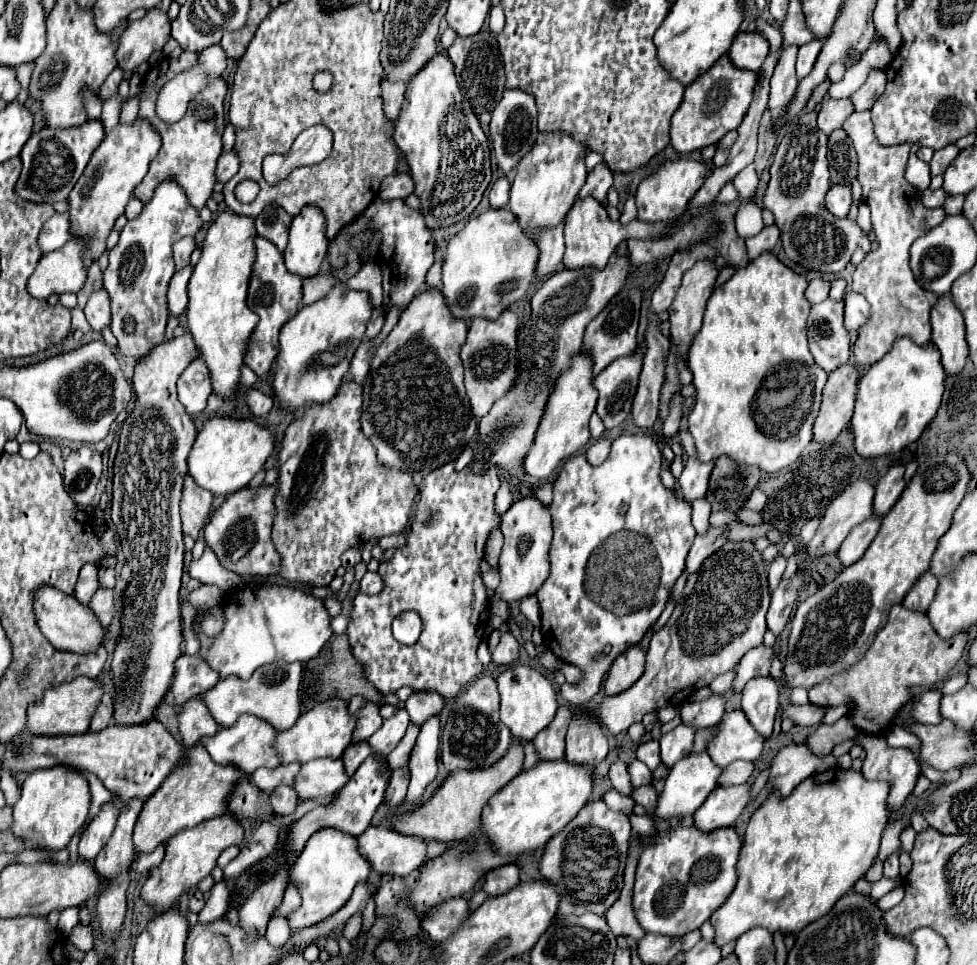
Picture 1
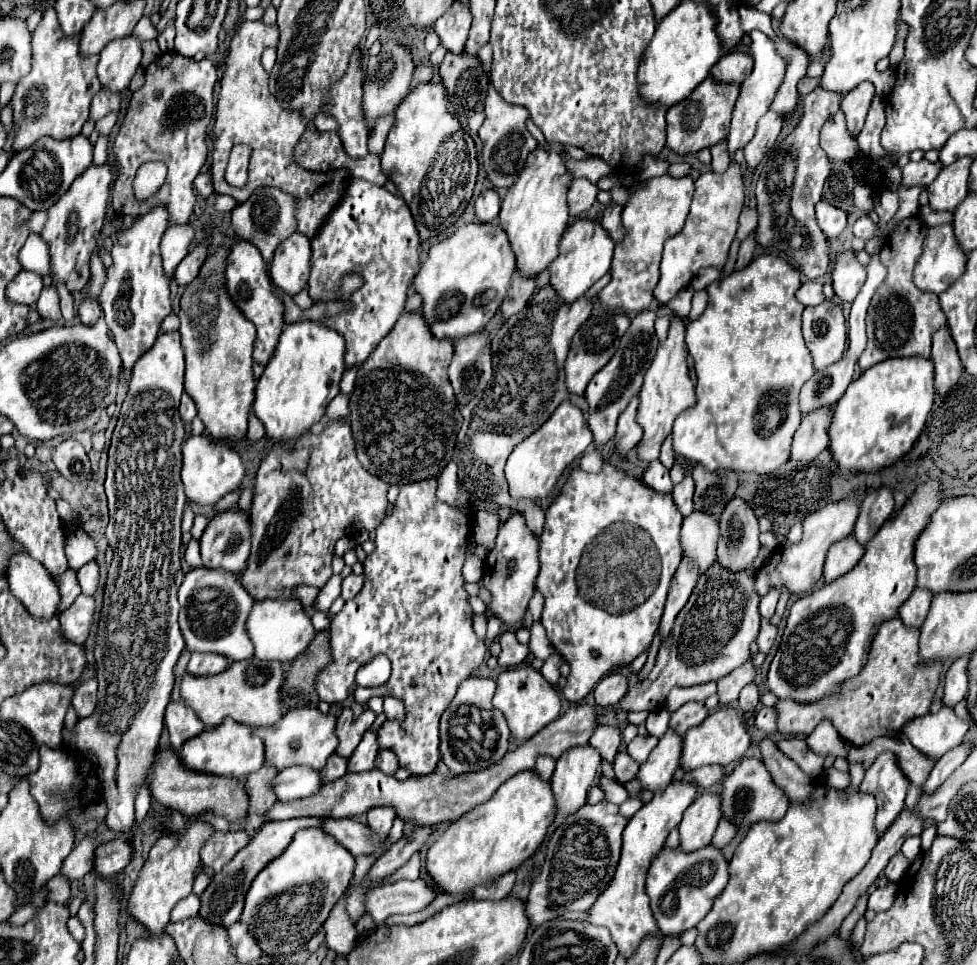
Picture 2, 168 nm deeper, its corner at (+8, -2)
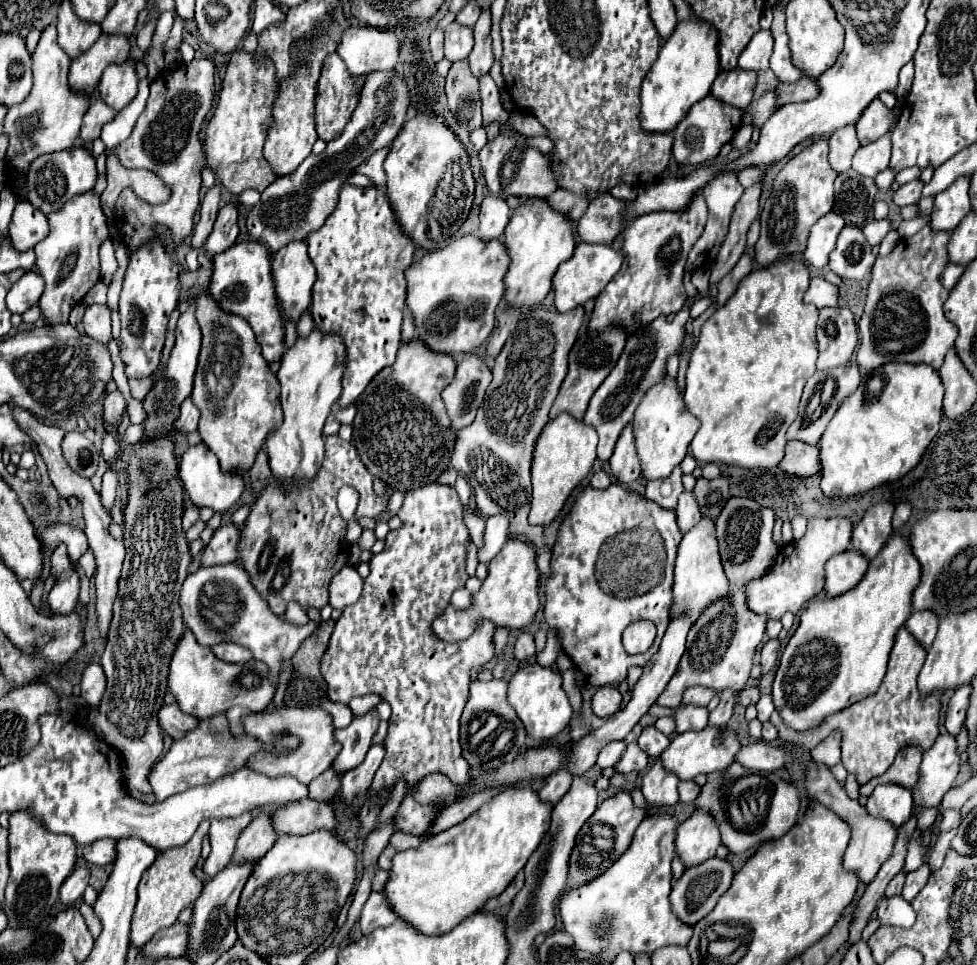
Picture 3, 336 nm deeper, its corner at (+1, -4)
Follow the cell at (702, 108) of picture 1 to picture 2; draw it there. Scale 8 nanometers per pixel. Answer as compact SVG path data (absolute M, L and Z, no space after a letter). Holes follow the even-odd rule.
M706 78L686 102L678 102L678 106L670 106L666 112L666 122L668 122L668 140L666 146L676 152L676 154L694 154L702 148L710 148L718 142L722 142L728 134L730 126L730 116L734 102L738 98L738 84L722 84L716 82L714 78Z

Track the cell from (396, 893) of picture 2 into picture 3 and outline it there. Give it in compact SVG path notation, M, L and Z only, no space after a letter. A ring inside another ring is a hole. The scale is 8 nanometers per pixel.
M371 892L369 900L365 902L363 910L361 910L361 918L359 918L359 926L363 934L373 932L375 928L381 926L389 926L397 920L395 912L389 908L389 904L385 902L385 896L381 892Z

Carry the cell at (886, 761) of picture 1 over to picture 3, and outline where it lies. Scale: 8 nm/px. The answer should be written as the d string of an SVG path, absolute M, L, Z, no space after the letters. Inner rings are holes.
M897 784L877 786L869 796L867 810L871 816L883 816L895 822L897 826L911 818L913 812L913 796L911 790L901 788Z

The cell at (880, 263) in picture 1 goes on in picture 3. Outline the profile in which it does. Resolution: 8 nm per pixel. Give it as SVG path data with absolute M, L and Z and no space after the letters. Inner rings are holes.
M923 226L917 234L901 238L891 254L877 256L865 310L859 320L861 342L855 358L859 368L875 370L887 362L929 364L935 370L941 368L945 354L957 338L957 328L949 324L943 314L949 292L939 282L941 272L949 262L947 240L949 232L933 232L929 226Z

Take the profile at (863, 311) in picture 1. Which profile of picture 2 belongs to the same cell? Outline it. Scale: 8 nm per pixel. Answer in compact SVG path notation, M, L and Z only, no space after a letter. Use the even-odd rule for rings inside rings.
M852 250L838 254L836 264L832 268L832 280L834 280L834 292L840 298L840 302L854 302L856 294L860 292L866 280L866 270L862 264L856 262Z

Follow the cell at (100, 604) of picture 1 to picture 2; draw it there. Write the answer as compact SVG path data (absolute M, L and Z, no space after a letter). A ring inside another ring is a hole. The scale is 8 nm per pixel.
M80 594L74 604L60 614L62 636L72 644L84 644L94 622L94 598Z

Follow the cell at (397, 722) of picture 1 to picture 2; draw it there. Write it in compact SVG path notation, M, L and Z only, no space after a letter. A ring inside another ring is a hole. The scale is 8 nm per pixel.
M378 728L376 730L368 730L364 734L362 742L358 744L358 748L354 750L354 754L348 760L348 770L350 772L372 770L376 754L378 754Z

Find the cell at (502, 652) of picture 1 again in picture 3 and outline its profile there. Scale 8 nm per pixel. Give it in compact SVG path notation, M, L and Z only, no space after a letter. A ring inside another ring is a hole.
M523 632L517 642L515 642L515 650L513 650L515 658L519 662L525 662L525 660L533 660L535 658L535 640L533 640L533 634L529 632Z

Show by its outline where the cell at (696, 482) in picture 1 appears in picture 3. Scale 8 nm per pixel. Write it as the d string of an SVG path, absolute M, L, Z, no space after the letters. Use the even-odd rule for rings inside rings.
M683 492L679 496L679 506L677 506L675 514L677 514L677 524L683 534L689 532L701 520L701 512L699 512L699 506L697 506L693 492Z

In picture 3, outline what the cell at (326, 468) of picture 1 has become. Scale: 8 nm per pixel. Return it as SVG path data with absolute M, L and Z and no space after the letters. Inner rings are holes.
M325 440L325 462L319 470L319 474L311 480L299 486L295 492L285 492L277 482L271 482L255 500L251 506L251 514L241 530L239 538L239 558L237 564L243 566L243 570L249 574L253 588L259 592L261 598L267 600L269 610L277 616L285 614L285 608L289 602L299 602L303 610L309 608L323 608L329 600L329 582L331 578L343 568L335 564L335 554L339 554L345 546L345 528L347 522L341 518L337 508L337 492L341 486L353 486L359 492L359 506L357 506L357 518L369 516L377 518L381 512L387 510L391 488L387 488L387 496L381 498L373 492L373 476L359 460L357 448L351 442L345 440Z

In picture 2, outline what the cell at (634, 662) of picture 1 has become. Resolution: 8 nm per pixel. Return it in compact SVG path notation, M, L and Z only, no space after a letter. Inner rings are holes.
M620 672L608 674L606 678L602 678L602 682L594 690L596 704L602 708L612 706L626 694L626 690L628 690L628 678L624 674L620 674Z

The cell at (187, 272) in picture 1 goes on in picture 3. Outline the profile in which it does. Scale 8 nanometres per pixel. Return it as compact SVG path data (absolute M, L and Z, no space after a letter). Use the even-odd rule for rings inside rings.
M227 202L221 210L219 216L215 220L213 232L205 242L205 250L209 256L215 256L227 248L231 248L239 236L239 222L237 222L237 204L235 202Z

